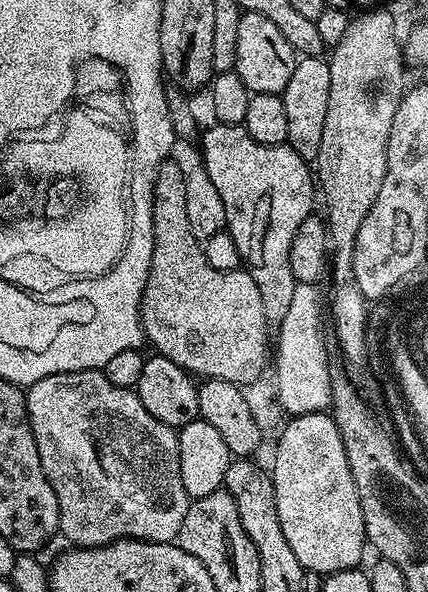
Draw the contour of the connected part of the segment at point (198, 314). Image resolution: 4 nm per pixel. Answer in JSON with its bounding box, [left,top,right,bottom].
[141,159,267,386]

